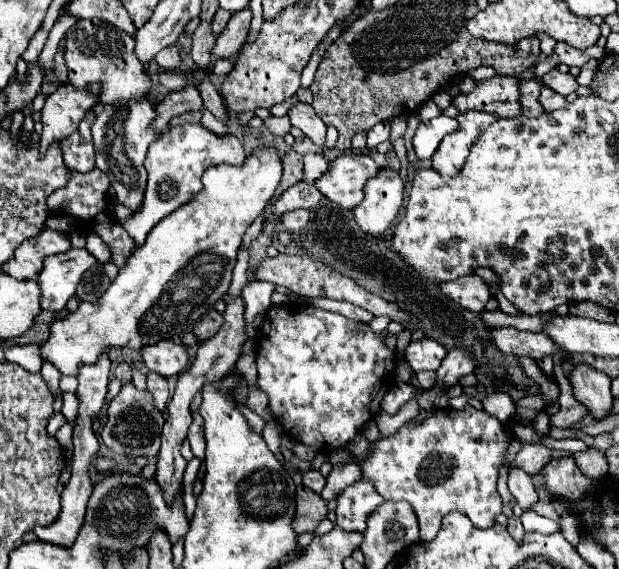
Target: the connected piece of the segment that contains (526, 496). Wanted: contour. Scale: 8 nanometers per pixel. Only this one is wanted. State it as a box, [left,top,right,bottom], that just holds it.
[508,467,538,511]

